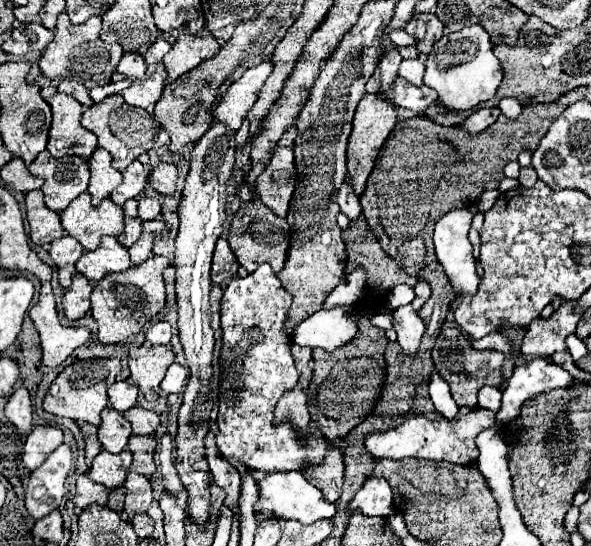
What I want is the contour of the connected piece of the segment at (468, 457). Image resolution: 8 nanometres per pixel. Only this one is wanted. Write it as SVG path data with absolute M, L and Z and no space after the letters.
M474 407L466 415L456 415L452 421L428 421L426 417L410 417L400 427L386 433L372 433L366 437L366 449L376 459L432 459L432 461L450 461L458 465L472 465L478 459L478 447L474 443L476 435L488 427L494 427L496 413L490 409Z

